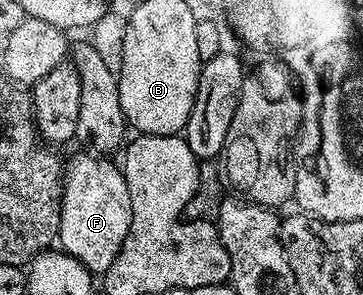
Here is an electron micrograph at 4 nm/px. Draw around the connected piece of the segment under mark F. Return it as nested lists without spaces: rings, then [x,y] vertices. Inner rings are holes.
[[[76,154],[66,162],[64,195],[60,198],[58,246],[64,253],[74,256],[74,260],[81,262],[94,276],[103,276],[110,264],[114,264],[130,232],[130,188],[126,188],[123,169],[108,159],[111,157],[88,154]]]

